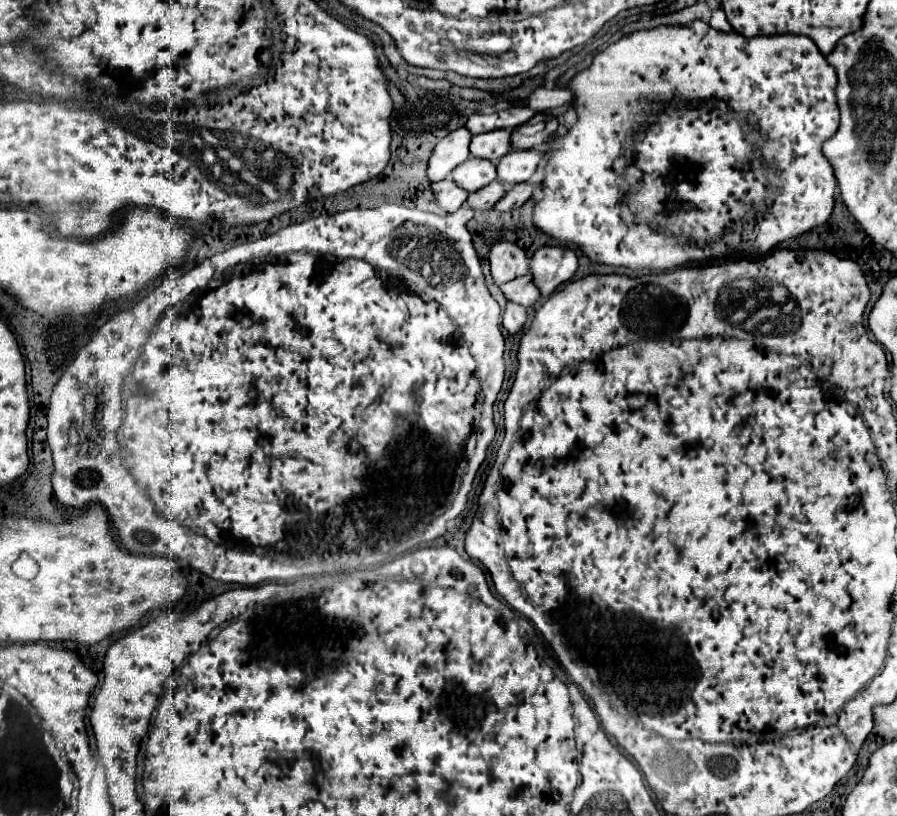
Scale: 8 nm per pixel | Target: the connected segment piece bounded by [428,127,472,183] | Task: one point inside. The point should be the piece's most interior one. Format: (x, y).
(453, 149)

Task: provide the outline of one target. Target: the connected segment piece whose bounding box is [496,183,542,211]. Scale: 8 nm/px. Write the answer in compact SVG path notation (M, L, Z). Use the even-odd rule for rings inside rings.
M530 183L512 185L512 187L506 191L504 199L500 199L500 203L496 203L496 209L498 209L498 211L518 209L518 207L522 207L522 205L536 193L536 189L540 189L540 187L542 187L542 183L538 183L538 185L530 185Z

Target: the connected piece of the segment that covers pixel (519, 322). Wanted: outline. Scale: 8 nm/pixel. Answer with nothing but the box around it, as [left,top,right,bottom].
[502,301,526,333]

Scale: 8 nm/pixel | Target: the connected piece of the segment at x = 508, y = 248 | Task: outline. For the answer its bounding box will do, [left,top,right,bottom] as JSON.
[488,241,528,285]

